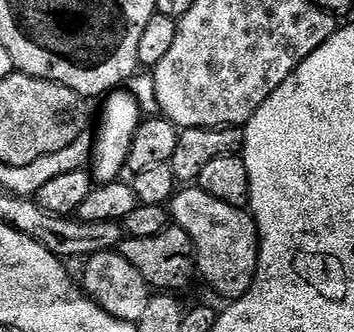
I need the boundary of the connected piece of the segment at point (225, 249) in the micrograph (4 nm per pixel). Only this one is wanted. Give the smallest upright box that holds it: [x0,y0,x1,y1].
[171,187,261,302]

